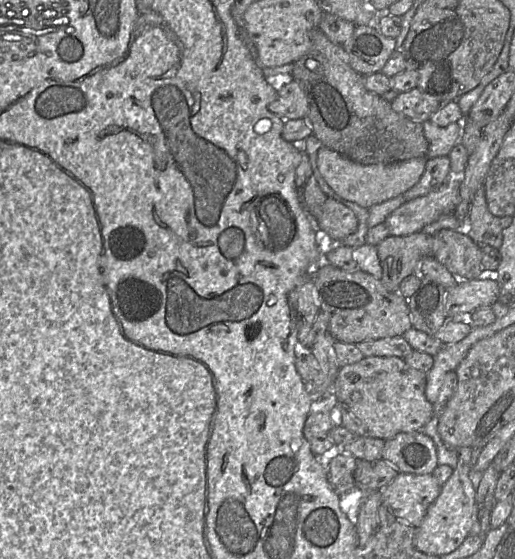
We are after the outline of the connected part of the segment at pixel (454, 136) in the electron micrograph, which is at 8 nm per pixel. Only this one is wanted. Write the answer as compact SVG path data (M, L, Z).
M430 120L421 124L428 142L427 158L448 156L453 147L460 141L461 121L446 127L439 127Z

